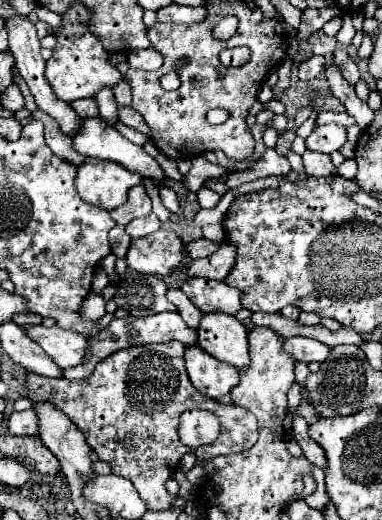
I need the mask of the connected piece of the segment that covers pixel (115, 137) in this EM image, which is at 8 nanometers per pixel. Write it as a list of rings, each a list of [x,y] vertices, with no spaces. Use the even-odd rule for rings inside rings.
[[[86,118],[80,128],[72,134],[72,148],[82,154],[82,156],[92,156],[92,158],[110,158],[110,160],[116,160],[120,162],[122,166],[126,166],[128,170],[134,170],[138,172],[140,176],[146,176],[146,178],[152,178],[156,182],[156,186],[164,184],[164,172],[162,168],[158,166],[158,162],[146,154],[146,150],[142,146],[136,146],[132,144],[130,140],[126,140],[116,128],[108,126],[102,118]]]

